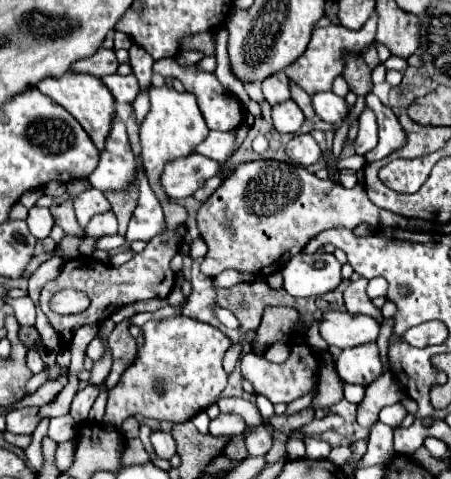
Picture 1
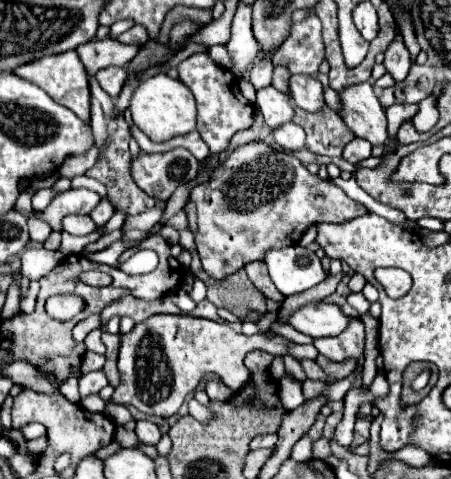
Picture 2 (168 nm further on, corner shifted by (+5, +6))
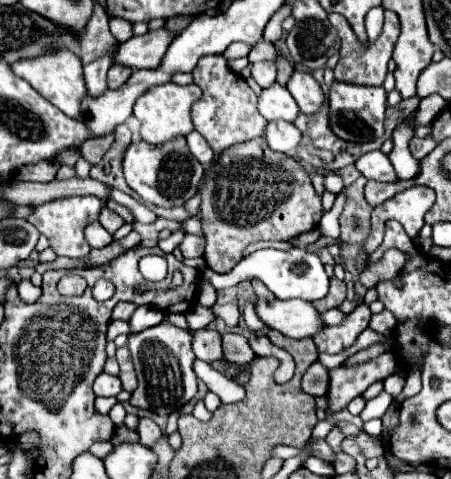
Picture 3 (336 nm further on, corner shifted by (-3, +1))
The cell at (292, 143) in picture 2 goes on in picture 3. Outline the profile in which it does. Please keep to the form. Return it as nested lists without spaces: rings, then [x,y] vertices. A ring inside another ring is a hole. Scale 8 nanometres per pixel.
[[[272,121],[266,127],[266,141],[270,149],[280,153],[290,153],[300,145],[300,129],[296,129],[294,123]]]

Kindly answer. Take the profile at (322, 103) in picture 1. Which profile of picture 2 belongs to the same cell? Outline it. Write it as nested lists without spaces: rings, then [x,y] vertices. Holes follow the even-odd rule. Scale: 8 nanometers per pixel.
[[[292,76],[290,78],[290,96],[296,106],[306,112],[316,112],[324,106],[322,84],[312,76]]]

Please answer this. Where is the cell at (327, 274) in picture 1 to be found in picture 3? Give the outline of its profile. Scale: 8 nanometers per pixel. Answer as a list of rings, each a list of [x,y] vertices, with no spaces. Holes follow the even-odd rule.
[[[260,249],[244,257],[230,273],[218,275],[212,269],[202,271],[202,279],[208,281],[214,289],[226,289],[234,287],[246,279],[260,279],[278,299],[304,299],[304,301],[316,301],[322,299],[328,293],[328,275],[324,271],[322,261],[318,255],[308,253],[306,249],[290,249],[290,251],[278,251],[278,249]]]

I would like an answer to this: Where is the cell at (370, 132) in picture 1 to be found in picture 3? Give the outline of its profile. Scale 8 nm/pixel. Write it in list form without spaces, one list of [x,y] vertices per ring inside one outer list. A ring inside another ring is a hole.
[[[368,151],[356,161],[356,169],[374,181],[396,181],[396,173],[382,151]]]

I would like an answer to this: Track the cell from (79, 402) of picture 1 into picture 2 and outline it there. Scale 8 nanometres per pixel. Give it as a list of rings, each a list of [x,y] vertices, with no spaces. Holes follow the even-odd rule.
[[[102,370],[98,372],[88,372],[80,378],[80,394],[82,396],[88,396],[88,394],[94,394],[94,392],[100,392],[104,386],[108,384],[106,376]]]

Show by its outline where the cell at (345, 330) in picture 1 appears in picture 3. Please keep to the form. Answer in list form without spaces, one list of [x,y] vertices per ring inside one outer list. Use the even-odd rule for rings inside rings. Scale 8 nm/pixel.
[[[274,299],[270,303],[258,301],[256,313],[270,329],[276,329],[292,339],[314,337],[320,329],[326,327],[322,315],[314,309],[314,305],[300,299]]]

